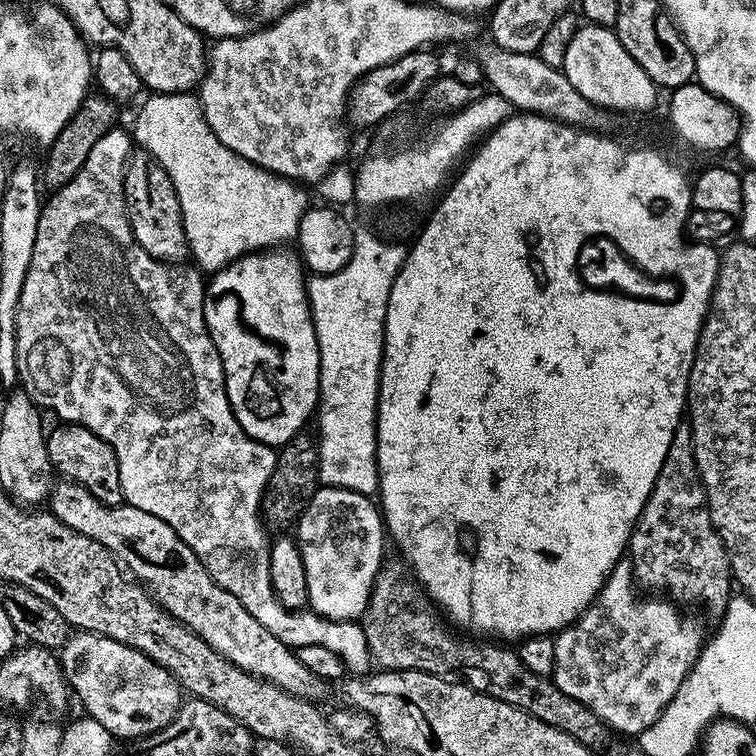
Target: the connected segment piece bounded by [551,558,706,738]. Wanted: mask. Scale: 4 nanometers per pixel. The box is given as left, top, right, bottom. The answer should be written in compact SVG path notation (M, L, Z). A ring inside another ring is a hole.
M622 558L614 566L614 570L606 577L604 584L600 588L600 592L592 600L592 605L585 609L580 616L576 617L573 624L567 624L565 628L555 633L554 639L554 670L551 679L555 680L556 688L562 690L562 694L570 694L570 698L578 698L578 702L582 702L582 706L586 706L594 715L596 715L603 723L612 731L625 732L632 738L639 737L640 732L646 730L648 726L654 724L655 720L663 710L665 710L671 699L678 693L678 688L682 686L683 680L688 672L695 665L696 659L699 658L702 647L706 643L706 634L700 629L700 624L692 616L680 616L681 609L677 607L671 599L656 598L660 600L643 600L639 596L638 585L632 578L632 562L631 559Z

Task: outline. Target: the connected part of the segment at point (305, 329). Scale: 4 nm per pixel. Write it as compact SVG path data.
M288 250L249 252L215 273L204 293L206 326L222 358L232 412L250 438L269 446L283 446L301 435L300 427L313 419L320 402L320 351L308 308L306 272L293 253L292 257L284 251Z

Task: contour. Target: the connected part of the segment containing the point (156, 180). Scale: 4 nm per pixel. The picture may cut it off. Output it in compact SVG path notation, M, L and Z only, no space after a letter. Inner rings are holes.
M133 151L128 158L124 171L124 205L128 211L130 230L146 254L165 262L180 262L183 256L189 255L178 194L164 167L146 151Z

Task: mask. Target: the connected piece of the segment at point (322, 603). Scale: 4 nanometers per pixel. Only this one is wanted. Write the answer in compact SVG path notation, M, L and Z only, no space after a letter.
M317 487L314 498L306 506L294 525L294 539L302 554L302 566L306 566L307 607L327 620L359 621L370 602L372 587L380 573L380 565L386 559L386 529L384 517L373 497L363 496L345 488Z

